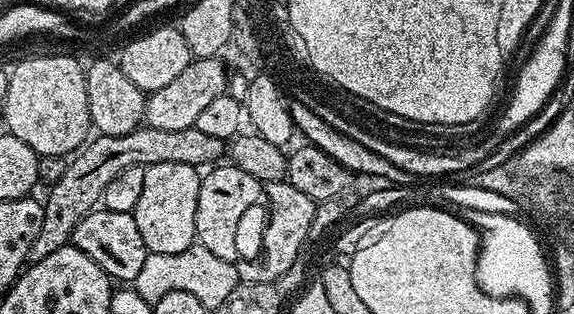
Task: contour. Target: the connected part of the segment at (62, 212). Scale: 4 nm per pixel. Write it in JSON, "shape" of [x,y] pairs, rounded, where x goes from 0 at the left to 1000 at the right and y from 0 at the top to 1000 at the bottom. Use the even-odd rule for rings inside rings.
{"shape":[[[247,401],[228,414],[228,427],[171,430],[167,443],[157,443],[118,513],[122,522],[94,580],[85,627],[77,627],[68,745],[61,745],[61,771],[54,771],[51,799],[52,831],[82,822],[82,809],[96,809],[96,796],[122,774],[131,720],[138,720],[141,697],[176,650],[176,621],[186,605],[186,589],[200,580],[200,567],[207,567],[221,529],[254,538],[277,516],[319,516],[350,541],[376,525],[395,484],[394,449],[354,427],[354,414],[340,401],[322,414],[277,414]]]}

